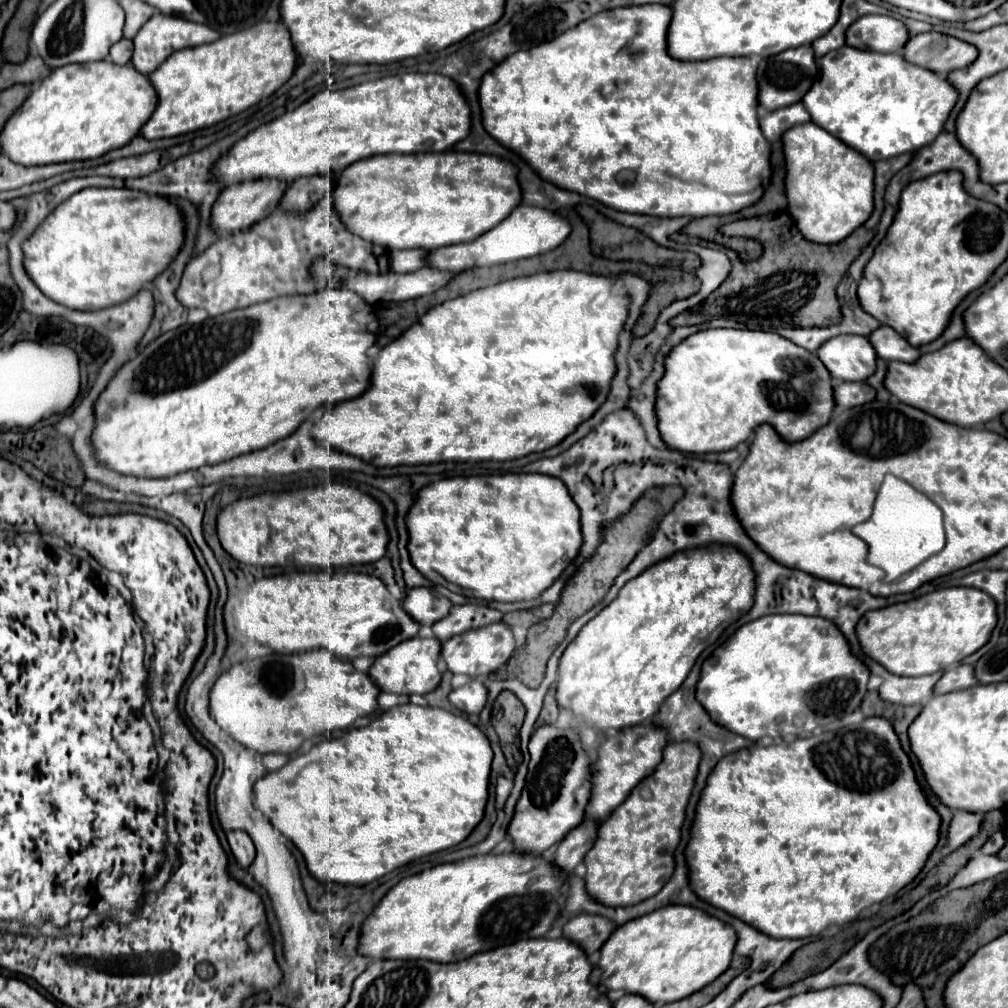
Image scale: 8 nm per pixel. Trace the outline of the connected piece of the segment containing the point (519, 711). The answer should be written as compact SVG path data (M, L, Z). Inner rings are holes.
M501 692L497 696L493 704L491 724L499 734L501 750L511 768L517 768L519 762L523 760L521 748L519 748L519 730L523 724L523 716L525 716L525 708L513 692Z

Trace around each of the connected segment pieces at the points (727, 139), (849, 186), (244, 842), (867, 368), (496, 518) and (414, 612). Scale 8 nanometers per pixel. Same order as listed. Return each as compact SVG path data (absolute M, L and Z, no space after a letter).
M665 4L613 8L591 16L591 20L585 20L575 28L563 32L561 36L557 36L557 40L509 56L509 60L503 60L499 64L499 68L493 68L493 72L485 74L483 84L479 88L485 130L499 144L521 154L545 180L553 182L559 188L569 188L573 192L595 198L605 206L621 212L637 212L667 218L703 218L715 214L733 214L755 204L765 194L765 188L771 180L771 144L765 140L765 136L761 136L761 126L757 120L757 80L753 80L753 72L757 72L757 62L753 58L711 58L699 62L675 60L667 52L669 22L671 8Z
M807 122L785 132L783 152L787 162L787 200L797 228L811 242L833 244L865 224L873 212L873 164L821 126Z
M241 830L227 832L227 842L229 842L231 852L237 858L239 866L243 866L243 868L251 866L251 862L255 860L255 846L253 846L249 834L241 832Z
M841 334L831 338L817 354L833 378L847 382L867 380L875 372L879 358L869 338L859 334Z
M545 474L457 476L417 492L405 516L413 566L433 584L497 602L537 598L581 548L579 508L565 484Z
M419 586L419 588L409 588L405 592L405 598L403 598L403 608L423 626L431 626L435 624L437 620L445 618L449 614L449 608L451 608L451 602L433 592L431 588L425 588L425 586Z

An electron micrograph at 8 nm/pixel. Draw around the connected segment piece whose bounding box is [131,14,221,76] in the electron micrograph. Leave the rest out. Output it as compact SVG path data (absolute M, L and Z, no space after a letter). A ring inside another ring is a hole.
M155 14L151 16L145 26L137 32L137 36L133 38L135 42L135 52L133 52L133 66L149 76L153 70L157 70L157 66L161 62L165 62L175 50L183 50L183 48L193 48L193 46L201 46L201 44L209 44L209 42L215 42L221 34L205 24L195 24L195 22L189 22L189 20L183 20L183 18L177 18L177 16L167 16L167 14Z

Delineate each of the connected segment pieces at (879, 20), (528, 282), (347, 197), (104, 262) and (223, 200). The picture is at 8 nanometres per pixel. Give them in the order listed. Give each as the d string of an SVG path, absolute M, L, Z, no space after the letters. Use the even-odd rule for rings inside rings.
M863 16L847 30L847 44L861 50L901 52L907 40L907 26L893 16Z
M555 270L533 276L521 276L499 282L495 286L487 286L483 290L475 290L465 298L447 300L431 308L403 336L399 336L395 342L391 342L379 352L379 366L377 360L373 364L371 388L355 400L335 404L333 410L315 424L315 438L339 452L363 458L365 462L371 462L375 466L431 464L437 460L513 460L531 452L543 452L567 438L581 422L589 420L589 416L593 416L593 412L597 412L597 408L607 400L613 376L617 372L615 354L619 346L619 334L625 326L627 316L629 296L619 296L613 292L613 278L577 270Z
M444 151L444 152L420 152L415 154L385 154L385 156L371 156L365 158L357 164L351 164L349 168L345 168L341 172L341 176L335 180L337 186L337 194L335 198L335 208L341 216L341 220L345 222L345 226L355 232L357 236L361 236L363 240L371 240L373 244L391 248L391 250L401 250L401 248L425 248L425 250L433 250L433 248L441 248L441 246L449 246L449 244L459 244L459 242L471 242L477 236L489 232L491 228L495 228L497 222L505 220L505 216L509 216L509 212L513 208L517 208L521 204L521 186L519 186L519 178L517 178L517 168L503 158L495 158L493 154L479 154L473 152L461 151Z
M85 188L59 204L53 214L25 242L25 268L51 300L73 310L101 310L135 296L175 260L185 242L181 210L165 196L149 196L129 188Z
M245 180L245 184L233 184L233 188L225 188L213 206L213 228L217 232L237 232L253 226L279 208L285 188L287 184L281 184L281 180Z

